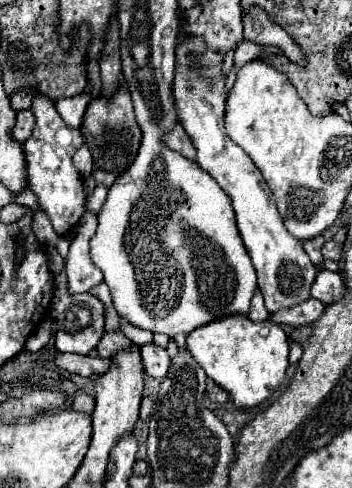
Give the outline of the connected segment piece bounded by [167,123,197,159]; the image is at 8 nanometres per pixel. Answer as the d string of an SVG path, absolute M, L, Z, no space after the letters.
M177 123L175 129L167 135L167 147L171 147L173 151L181 153L187 159L195 159L195 153L197 153L195 147L193 147L191 137L183 131L183 125L181 123Z

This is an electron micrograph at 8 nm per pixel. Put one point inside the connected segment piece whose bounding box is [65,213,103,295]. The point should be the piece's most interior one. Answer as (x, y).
(82, 275)

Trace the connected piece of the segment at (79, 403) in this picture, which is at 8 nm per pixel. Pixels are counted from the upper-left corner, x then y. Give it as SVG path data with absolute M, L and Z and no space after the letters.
M79 391L79 393L73 395L73 405L71 405L71 407L73 407L75 411L81 411L81 413L91 415L91 413L93 413L93 403L95 403L95 399L93 399L91 395Z

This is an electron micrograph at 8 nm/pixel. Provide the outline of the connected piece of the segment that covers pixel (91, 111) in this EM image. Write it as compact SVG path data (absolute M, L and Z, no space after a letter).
M125 83L121 85L121 91L117 91L117 97L113 99L95 97L89 103L81 133L85 135L85 141L93 151L93 179L97 181L97 185L105 185L109 189L113 181L133 163L141 143L141 131L135 121L131 95Z

